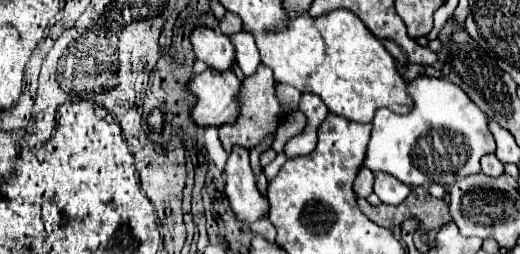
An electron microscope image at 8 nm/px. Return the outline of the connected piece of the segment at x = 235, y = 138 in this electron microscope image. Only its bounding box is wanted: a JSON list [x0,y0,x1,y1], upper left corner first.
[219,63,285,153]

